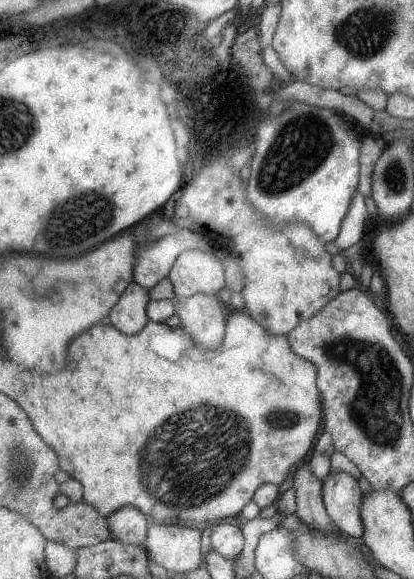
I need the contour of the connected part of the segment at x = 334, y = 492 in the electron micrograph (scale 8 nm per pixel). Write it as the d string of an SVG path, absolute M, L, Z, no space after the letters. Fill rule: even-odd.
M344 471L328 472L322 480L322 501L327 516L337 530L359 539L363 530L360 517L362 494L357 481Z

